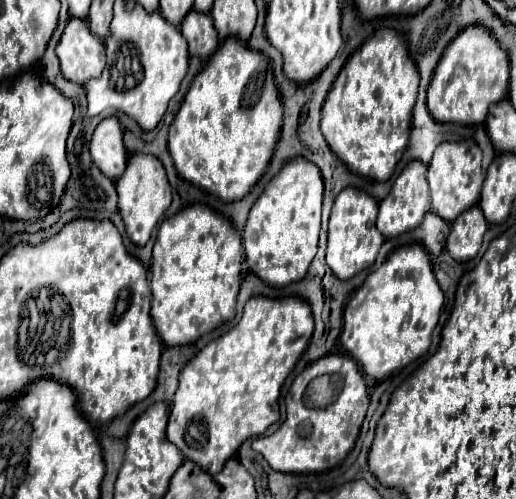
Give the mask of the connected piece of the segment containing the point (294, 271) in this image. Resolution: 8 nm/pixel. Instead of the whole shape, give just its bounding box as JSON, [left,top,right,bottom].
[243,159,323,287]

